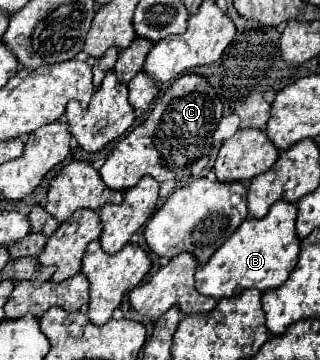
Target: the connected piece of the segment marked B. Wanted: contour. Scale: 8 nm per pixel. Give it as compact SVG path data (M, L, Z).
M277 201L265 219L245 219L239 229L213 253L213 257L197 269L195 275L195 289L205 295L205 297L215 297L215 299L227 299L235 297L245 289L257 289L261 293L269 289L277 289L293 271L297 265L297 255L299 255L299 239L295 235L295 217L297 217L297 207L287 201Z

